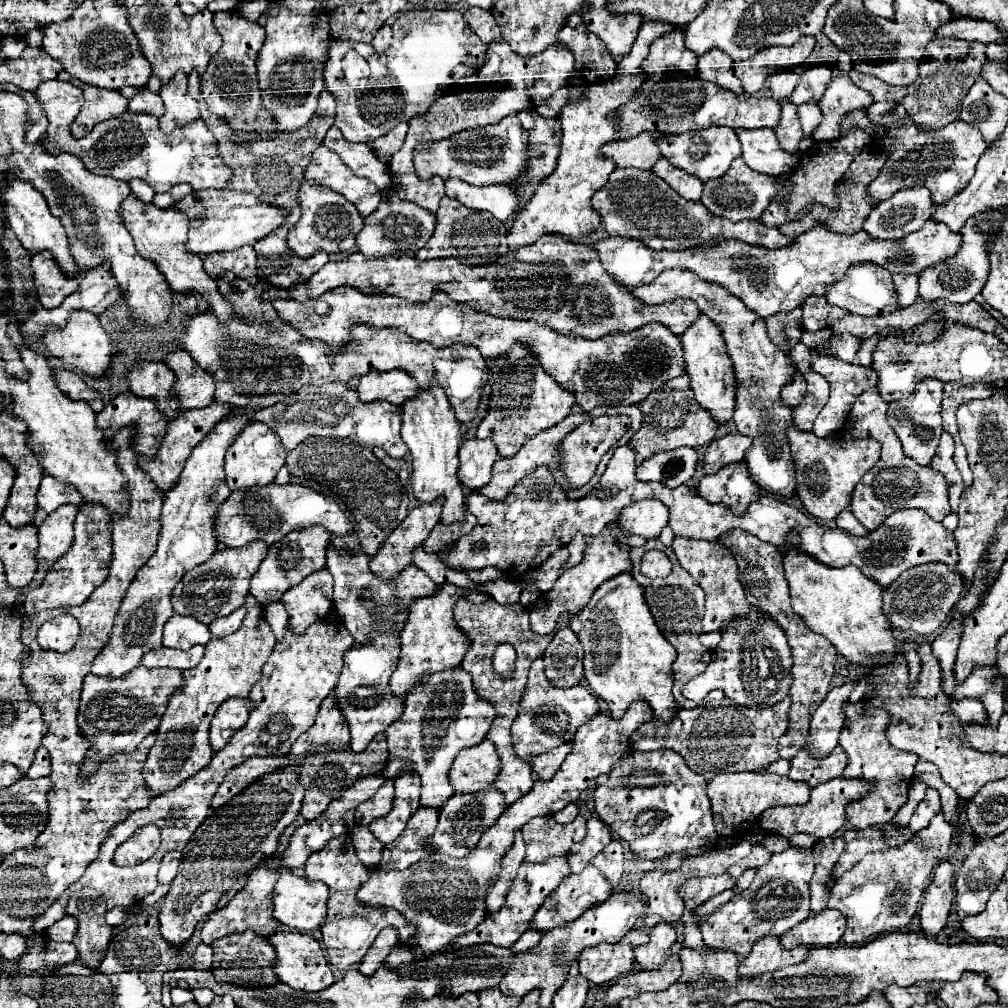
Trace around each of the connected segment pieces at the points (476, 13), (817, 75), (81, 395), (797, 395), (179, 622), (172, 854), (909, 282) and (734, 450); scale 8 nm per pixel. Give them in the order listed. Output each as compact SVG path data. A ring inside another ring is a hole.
M471 7L471 9L465 11L465 21L481 37L483 43L491 43L493 39L501 39L501 29L497 27L491 11Z
M827 65L809 67L807 71L801 73L799 83L797 83L795 91L791 93L789 101L795 103L795 105L817 103L817 101L823 97L829 79L831 79L831 69L829 69Z
M55 369L55 383L61 389L63 395L67 395L73 401L87 401L95 413L103 411L103 401L99 399L99 393L87 387L87 383L73 371Z
M795 373L795 377L793 377L793 385L785 385L783 391L781 391L781 395L783 395L783 397L781 397L783 403L789 405L789 407L795 407L795 405L803 399L803 395L805 395L805 387L807 387L807 383L805 383L803 375Z
M174 614L165 623L165 629L169 629L169 633L163 633L165 647L173 647L171 641L179 641L183 647L195 645L195 641L205 641L203 645L207 645L211 639L209 626L191 616ZM165 637L167 637L167 641L165 641Z
M169 851L169 855L165 855L161 859L161 867L159 867L159 875L157 875L157 881L159 885L163 883L171 883L177 875L177 867L181 863L181 851Z
M893 275L897 305L909 307L917 299L917 275Z
M733 431L717 441L713 441L703 457L703 471L707 475L715 475L721 467L739 463L745 457L745 451L751 447L751 439Z

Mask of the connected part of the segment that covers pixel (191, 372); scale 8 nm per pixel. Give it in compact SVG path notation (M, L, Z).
M187 351L167 353L165 365L177 375L175 391L177 391L177 401L181 403L183 411L203 409L213 403L215 381L211 373L201 369Z

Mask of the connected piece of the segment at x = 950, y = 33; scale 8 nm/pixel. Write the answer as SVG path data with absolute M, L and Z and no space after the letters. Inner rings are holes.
M955 19L937 29L939 37L955 37L955 39L973 39L981 43L1007 43L1005 35L999 29L993 29L989 21L981 19Z

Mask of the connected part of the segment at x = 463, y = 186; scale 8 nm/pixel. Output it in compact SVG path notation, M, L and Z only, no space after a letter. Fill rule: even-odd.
M447 179L445 195L459 199L469 209L489 211L499 221L507 221L511 215L517 215L517 193L511 191L509 185L473 187L461 179Z

